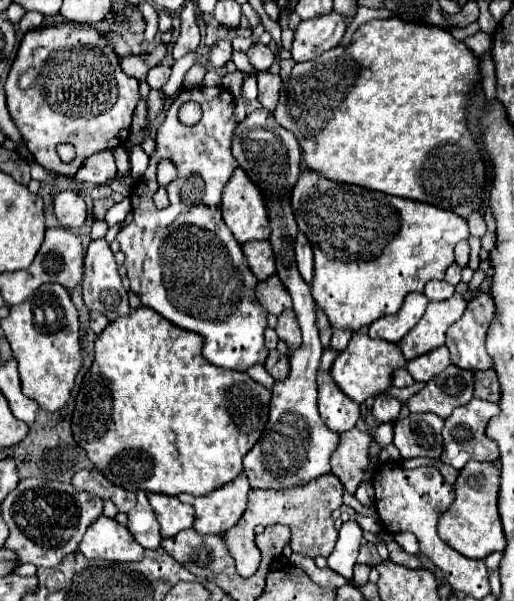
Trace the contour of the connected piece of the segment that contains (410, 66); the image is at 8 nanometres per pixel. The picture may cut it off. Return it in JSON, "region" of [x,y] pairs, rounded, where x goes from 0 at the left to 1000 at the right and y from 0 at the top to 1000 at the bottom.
{"region":[[[761,28],[761,32],[745,32],[745,35],[730,32],[718,38],[706,38],[691,52],[683,75],[675,75],[675,78],[660,75],[652,82],[625,88],[609,101],[578,105],[566,118],[566,128],[551,135],[547,165],[535,181],[535,198],[543,208],[551,208],[554,215],[562,215],[578,225],[578,235],[589,248],[589,268],[601,281],[625,285],[628,291],[640,291],[640,298],[656,298],[667,304],[695,304],[695,308],[726,314],[726,318],[741,318],[741,321],[757,321],[757,324],[772,324],[772,328],[804,331],[804,334],[823,334],[823,338],[846,341],[854,348],[881,351],[893,361],[909,364],[916,354],[936,348],[936,341],[947,328],[947,308],[951,308],[951,298],[944,291],[947,288],[944,285],[944,261],[940,261],[928,235],[920,231],[920,221],[912,218],[909,198],[905,198],[912,155],[928,141],[936,141],[936,98],[928,92],[920,92],[920,85],[901,68],[885,65],[874,52],[846,45],[846,42],[796,38],[776,28]]]}

